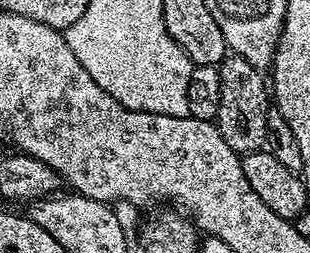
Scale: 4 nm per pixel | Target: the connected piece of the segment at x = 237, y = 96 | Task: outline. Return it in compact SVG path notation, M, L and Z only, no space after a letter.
M231 53L224 56L218 65L221 75L221 104L215 124L219 127L226 145L238 153L265 150L268 141L266 117L270 110L270 91L266 86L266 79L262 76L261 68L250 65L242 57Z

